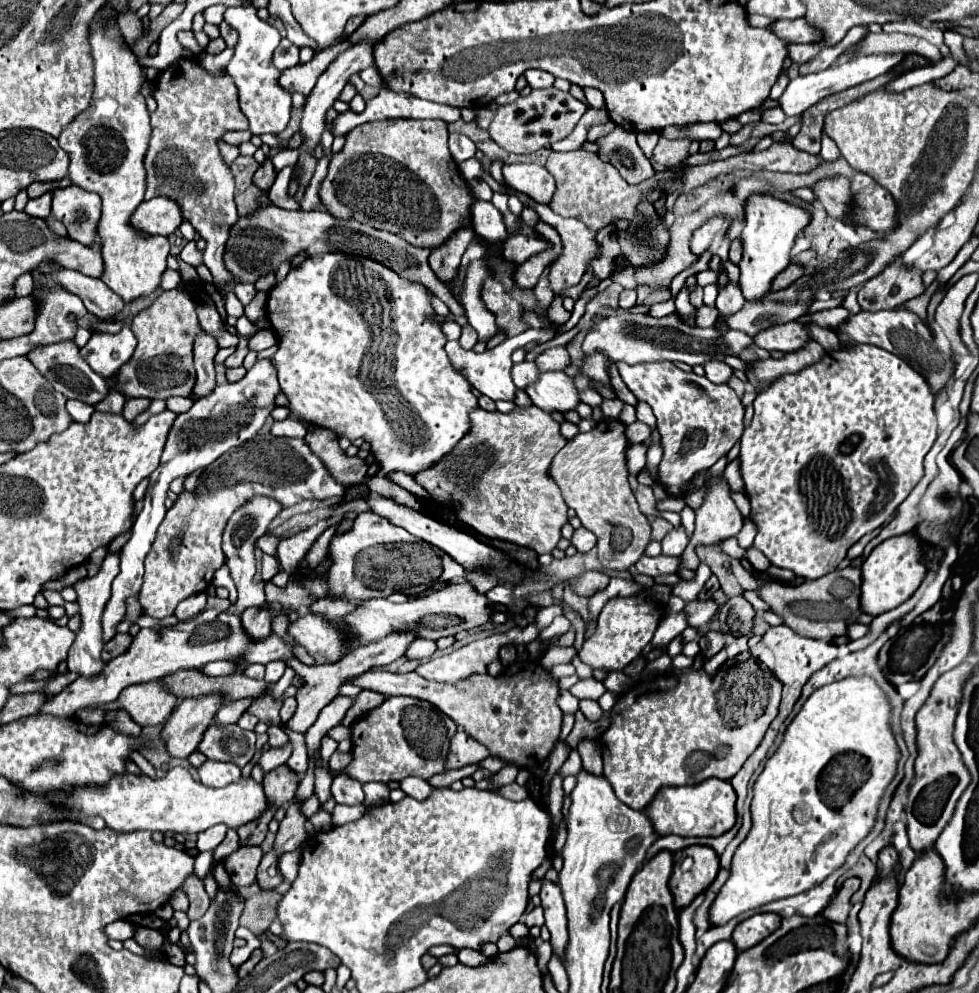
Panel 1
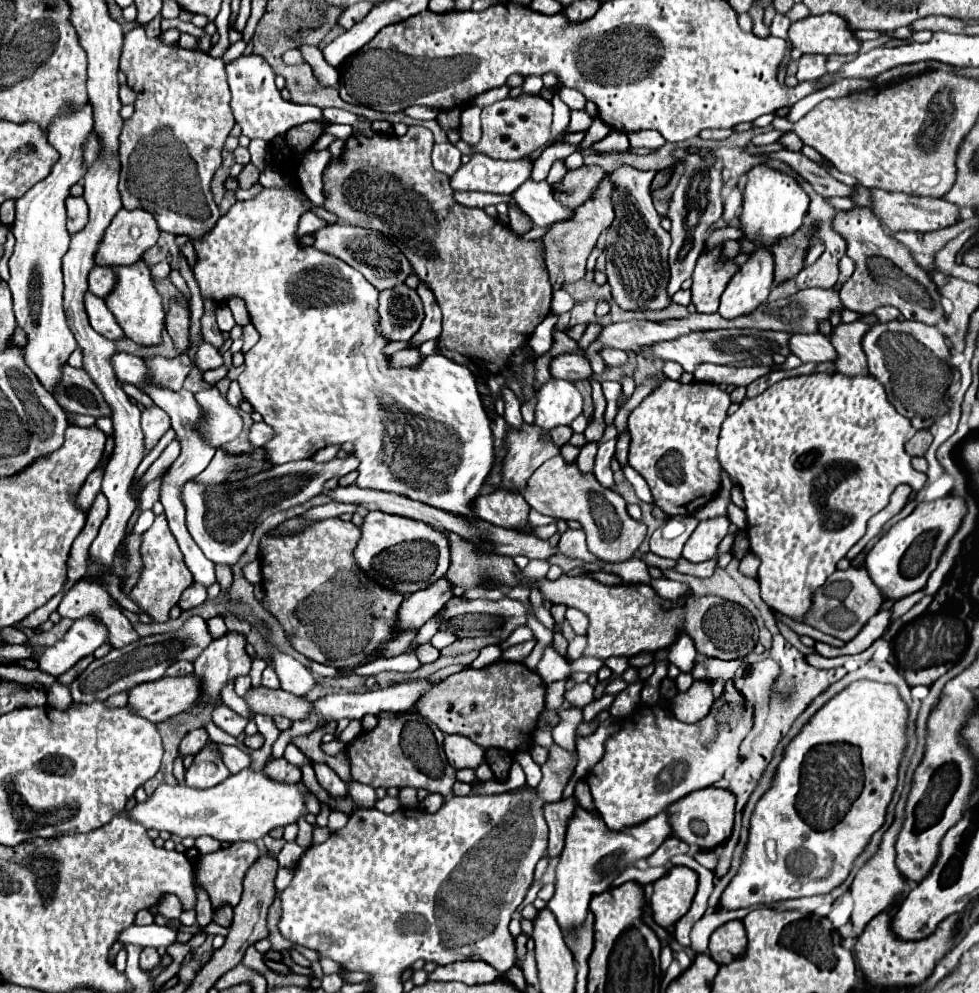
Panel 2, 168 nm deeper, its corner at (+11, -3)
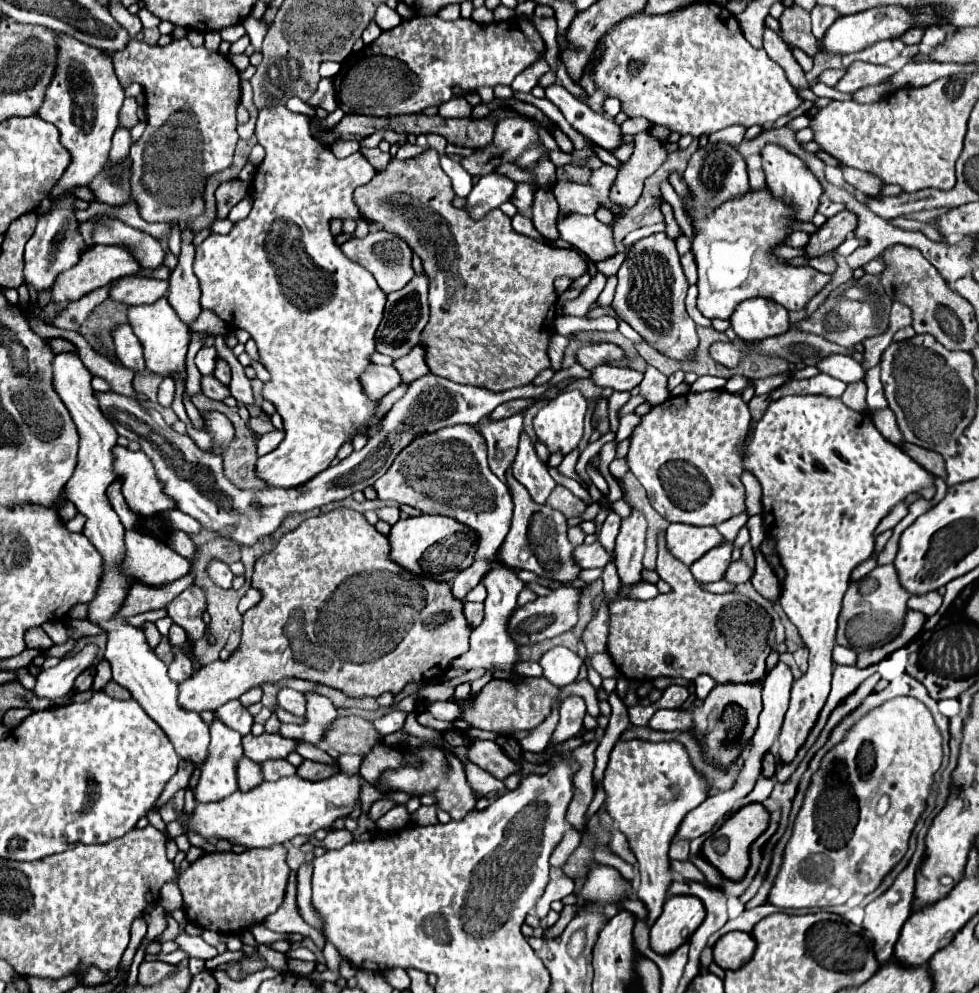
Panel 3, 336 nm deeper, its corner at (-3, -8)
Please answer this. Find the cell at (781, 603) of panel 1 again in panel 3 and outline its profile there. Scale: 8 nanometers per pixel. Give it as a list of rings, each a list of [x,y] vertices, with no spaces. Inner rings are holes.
[[[892,564],[876,566],[868,574],[868,578],[878,580],[878,588],[874,592],[862,592],[864,580],[852,582],[848,592],[844,594],[842,612],[838,618],[836,642],[840,646],[852,648],[854,652],[864,652],[864,650],[870,650],[874,646],[882,646],[884,642],[888,642],[900,630],[902,620],[904,620],[904,612],[906,612],[906,602],[910,598],[910,594],[900,586]],[[888,622],[890,622],[890,626],[888,626]],[[846,628],[848,628],[848,638],[846,638]]]

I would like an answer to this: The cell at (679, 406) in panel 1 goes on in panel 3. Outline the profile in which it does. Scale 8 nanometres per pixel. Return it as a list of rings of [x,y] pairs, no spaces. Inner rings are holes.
[[[728,390],[688,392],[686,396],[672,396],[664,404],[652,406],[634,428],[630,436],[630,452],[626,456],[628,468],[646,488],[652,508],[668,522],[684,522],[692,526],[716,526],[730,516],[744,512],[744,486],[740,482],[744,470],[736,446],[748,432],[750,420],[748,404],[740,394]]]

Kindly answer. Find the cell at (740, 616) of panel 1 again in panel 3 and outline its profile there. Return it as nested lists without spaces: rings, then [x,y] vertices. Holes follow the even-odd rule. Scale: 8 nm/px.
[[[664,536],[658,538],[656,572],[660,579],[670,585],[671,591],[668,594],[658,594],[656,598],[644,602],[632,598],[616,598],[608,602],[608,654],[612,656],[616,668],[628,680],[648,682],[658,676],[680,676],[686,680],[694,680],[702,672],[710,674],[718,684],[754,682],[756,678],[764,678],[766,658],[774,646],[772,618],[764,608],[742,594],[710,594],[702,590],[690,574],[690,568],[682,562],[676,562],[666,552]]]

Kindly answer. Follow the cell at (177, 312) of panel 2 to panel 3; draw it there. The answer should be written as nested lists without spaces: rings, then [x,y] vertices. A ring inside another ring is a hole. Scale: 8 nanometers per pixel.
[[[182,232],[182,252],[178,258],[178,266],[170,272],[170,288],[168,288],[168,302],[176,310],[178,318],[190,326],[200,316],[200,288],[196,276],[192,272],[194,262],[194,246],[192,246],[192,232]]]

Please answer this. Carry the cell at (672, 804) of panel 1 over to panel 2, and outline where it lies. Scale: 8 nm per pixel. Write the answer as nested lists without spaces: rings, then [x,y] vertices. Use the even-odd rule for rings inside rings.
[[[708,787],[694,791],[686,795],[684,799],[676,801],[666,809],[672,819],[672,829],[674,835],[688,845],[698,845],[700,849],[714,849],[716,845],[724,843],[734,827],[734,807],[736,807],[736,797],[730,791]]]

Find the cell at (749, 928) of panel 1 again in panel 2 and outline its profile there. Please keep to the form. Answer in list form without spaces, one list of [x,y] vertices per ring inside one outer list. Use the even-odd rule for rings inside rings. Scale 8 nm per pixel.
[[[728,921],[720,925],[708,941],[708,955],[718,963],[730,963],[746,949],[746,931],[742,921]]]

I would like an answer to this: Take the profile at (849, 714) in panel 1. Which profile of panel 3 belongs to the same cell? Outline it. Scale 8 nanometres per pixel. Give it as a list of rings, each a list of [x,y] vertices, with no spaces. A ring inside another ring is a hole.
[[[896,696],[892,700],[886,700],[884,704],[880,704],[878,708],[872,708],[866,716],[862,716],[844,736],[842,742],[838,742],[824,758],[822,758],[822,766],[818,768],[818,772],[812,776],[812,782],[810,782],[810,788],[806,790],[806,798],[802,802],[802,808],[800,812],[796,814],[796,820],[794,820],[794,830],[792,830],[792,836],[784,848],[784,856],[782,856],[782,864],[780,864],[780,870],[776,874],[776,880],[770,888],[770,894],[768,894],[768,902],[778,906],[778,908],[824,908],[824,906],[838,906],[838,904],[844,904],[850,896],[854,894],[870,894],[878,888],[878,884],[882,882],[882,878],[892,870],[892,866],[896,866],[902,856],[906,854],[908,850],[908,838],[912,834],[912,828],[916,824],[916,820],[920,818],[922,810],[924,810],[924,800],[928,798],[928,792],[930,792],[930,784],[932,784],[932,776],[934,772],[940,768],[940,762],[942,762],[942,736],[932,720],[932,714],[928,712],[928,708],[912,698],[912,696]],[[864,742],[870,742],[870,746],[874,748],[874,768],[870,772],[864,772],[860,770],[858,766],[858,754],[860,754],[860,748]],[[882,794],[890,794],[890,808],[886,814],[878,814],[876,812],[876,806],[878,806],[878,800]]]

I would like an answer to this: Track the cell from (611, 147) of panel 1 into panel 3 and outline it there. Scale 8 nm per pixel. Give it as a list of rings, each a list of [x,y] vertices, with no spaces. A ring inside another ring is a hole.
[[[666,232],[652,234],[630,246],[624,264],[618,274],[616,296],[612,308],[618,318],[626,320],[642,338],[652,342],[654,348],[676,360],[688,360],[692,350],[698,346],[696,324],[686,314],[684,298],[688,282],[684,278],[676,240],[668,238]]]

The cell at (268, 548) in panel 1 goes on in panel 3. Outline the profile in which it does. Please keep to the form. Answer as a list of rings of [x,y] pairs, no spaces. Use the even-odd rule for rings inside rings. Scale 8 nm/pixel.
[[[394,506],[378,508],[378,510],[376,510],[376,514],[378,514],[378,518],[380,518],[380,520],[384,520],[384,522],[388,522],[388,524],[394,524],[394,522],[400,518],[398,508],[394,508]]]

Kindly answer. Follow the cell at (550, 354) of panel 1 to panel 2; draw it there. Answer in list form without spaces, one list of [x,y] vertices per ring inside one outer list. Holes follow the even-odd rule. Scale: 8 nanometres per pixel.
[[[564,353],[558,355],[550,363],[550,373],[556,379],[566,379],[566,381],[578,381],[578,379],[590,379],[594,375],[590,361],[584,355],[576,353]]]

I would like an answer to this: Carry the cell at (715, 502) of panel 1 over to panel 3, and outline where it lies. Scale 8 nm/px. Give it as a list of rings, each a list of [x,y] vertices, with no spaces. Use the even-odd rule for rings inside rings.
[[[722,542],[718,546],[714,546],[712,550],[708,550],[704,554],[704,558],[700,558],[698,562],[694,562],[690,566],[692,576],[698,582],[716,582],[716,580],[722,580],[724,570],[732,562],[732,550],[734,550],[732,542]]]

